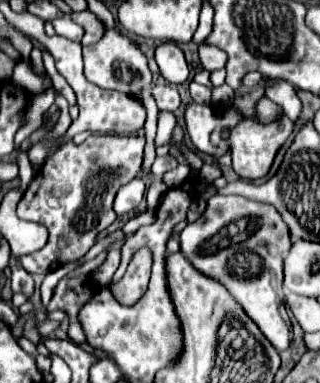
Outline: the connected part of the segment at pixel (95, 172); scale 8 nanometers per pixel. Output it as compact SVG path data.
M92 134L80 146L70 139L52 154L34 176L16 210L18 218L40 222L50 232L42 250L20 260L24 270L32 274L48 274L50 270L84 256L94 246L100 230L106 230L116 220L112 210L114 196L122 184L140 176L142 156L144 136L116 134Z

